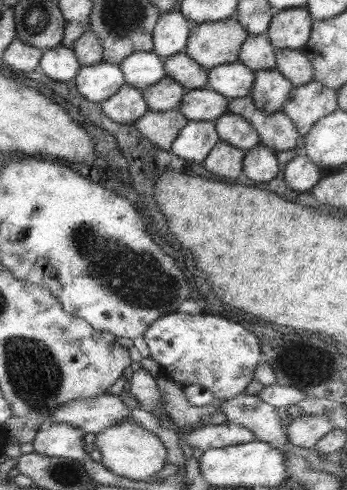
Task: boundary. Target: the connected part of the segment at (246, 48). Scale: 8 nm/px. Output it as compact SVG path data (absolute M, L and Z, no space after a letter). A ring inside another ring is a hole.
M266 32L261 35L251 35L241 44L238 61L255 71L271 70L275 65L274 48L269 43Z

